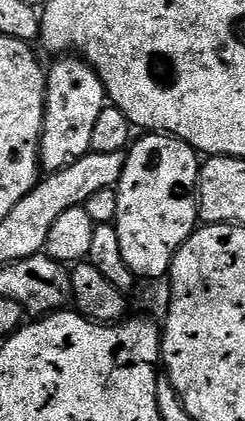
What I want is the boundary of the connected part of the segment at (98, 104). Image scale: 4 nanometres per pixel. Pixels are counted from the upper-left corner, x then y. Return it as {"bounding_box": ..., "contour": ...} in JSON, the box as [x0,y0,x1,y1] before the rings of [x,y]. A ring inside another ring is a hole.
{"bounding_box":[41,54,107,173],"contour":[[[73,54],[48,65],[45,77],[45,125],[41,135],[41,167],[46,173],[63,170],[91,150],[91,133],[99,114],[107,107],[105,87],[99,74]]]}

